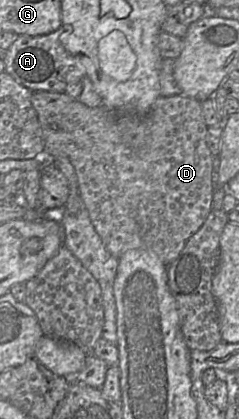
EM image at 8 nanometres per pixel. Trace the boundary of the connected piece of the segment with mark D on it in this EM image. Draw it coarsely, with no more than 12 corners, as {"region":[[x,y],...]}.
{"region":[[31,102],[115,258],[170,265],[212,211],[201,102]]}

